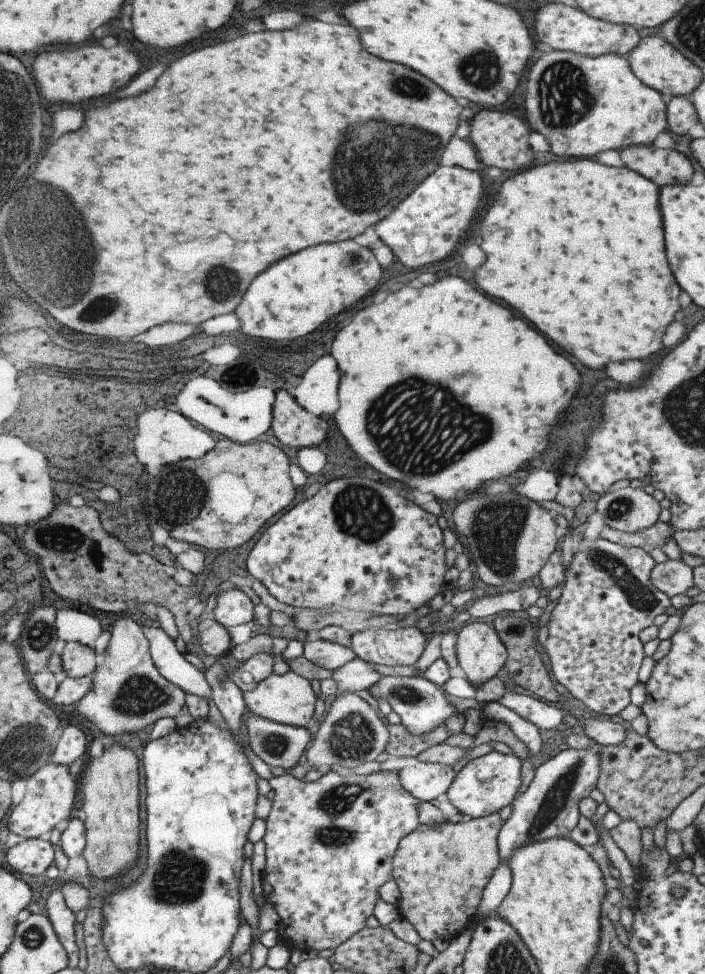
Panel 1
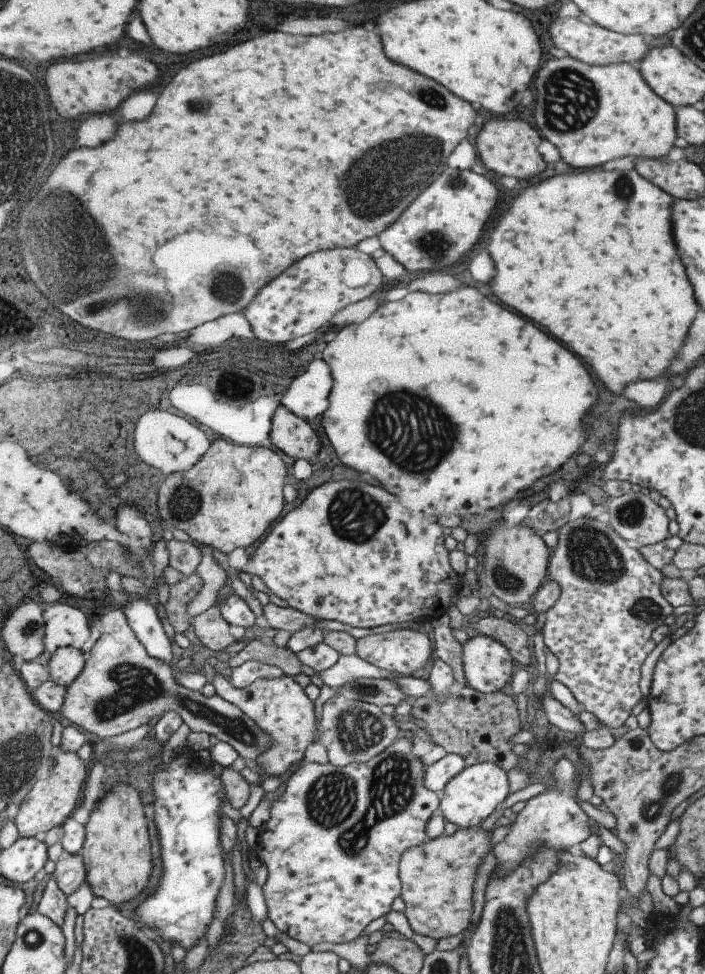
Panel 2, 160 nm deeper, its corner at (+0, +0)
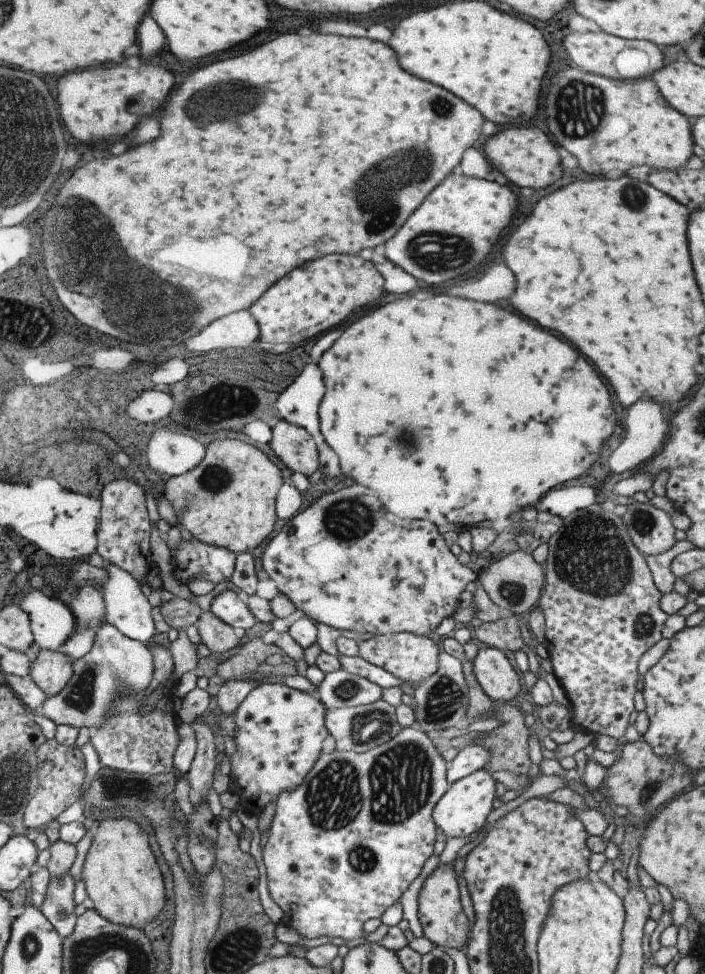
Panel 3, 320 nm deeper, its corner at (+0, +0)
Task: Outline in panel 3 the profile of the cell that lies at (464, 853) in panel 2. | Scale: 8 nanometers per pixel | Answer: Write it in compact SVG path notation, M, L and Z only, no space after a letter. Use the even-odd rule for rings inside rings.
M447 864L433 870L423 883L417 902L423 936L441 948L457 948L466 952L472 936L472 925L463 910L459 880L455 876L453 866Z

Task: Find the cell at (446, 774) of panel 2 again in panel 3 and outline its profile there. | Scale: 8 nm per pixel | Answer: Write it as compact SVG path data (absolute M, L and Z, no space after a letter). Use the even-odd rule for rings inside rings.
M481 743L469 745L460 750L457 758L448 764L448 779L452 785L454 782L486 769L490 761L490 750Z

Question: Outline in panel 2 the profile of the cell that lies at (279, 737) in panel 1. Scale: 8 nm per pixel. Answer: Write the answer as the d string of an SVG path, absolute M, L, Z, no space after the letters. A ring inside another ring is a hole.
M121 608L104 614L99 620L99 624L102 629L101 638L87 656L83 672L73 681L72 685L68 686L60 710L60 714L68 718L72 724L77 724L90 733L98 734L105 741L107 738L121 736L133 728L139 728L143 724L152 726L167 711L175 711L181 714L191 731L213 734L218 740L230 744L243 759L256 760L261 753L273 751L270 736L238 706L217 694L205 697L200 691L188 689L179 682L175 682L176 678L171 674L173 670L171 670L170 664L149 654L149 651L137 638L135 631L130 627L128 618Z

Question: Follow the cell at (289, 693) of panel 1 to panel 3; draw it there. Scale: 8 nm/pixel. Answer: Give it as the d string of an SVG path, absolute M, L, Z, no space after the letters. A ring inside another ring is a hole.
M259 683L249 693L249 696L241 703L234 714L236 726L234 732L235 752L231 756L230 782L240 786L237 795L240 805L251 814L261 813L267 804L276 802L281 794L292 793L300 788L312 772L316 762L320 760L323 750L323 742L329 738L328 708L317 697L285 683Z

